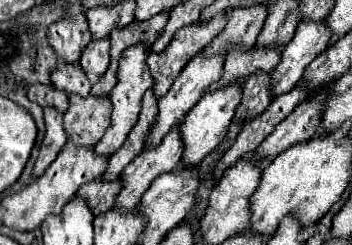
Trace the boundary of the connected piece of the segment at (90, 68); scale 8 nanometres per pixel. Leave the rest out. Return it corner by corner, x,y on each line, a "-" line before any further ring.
93,40
85,50
81,58
81,68
87,74
89,80
99,80
105,70
109,68
109,40

